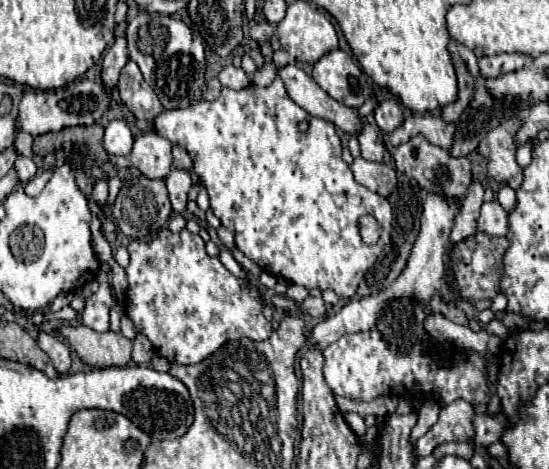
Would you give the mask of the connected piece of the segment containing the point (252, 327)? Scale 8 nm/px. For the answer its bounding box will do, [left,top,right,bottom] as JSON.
[125,227,271,365]

